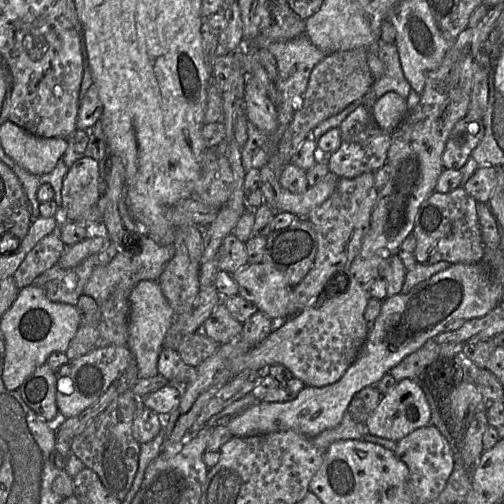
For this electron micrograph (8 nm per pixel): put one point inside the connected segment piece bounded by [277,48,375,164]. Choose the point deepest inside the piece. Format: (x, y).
(340, 78)

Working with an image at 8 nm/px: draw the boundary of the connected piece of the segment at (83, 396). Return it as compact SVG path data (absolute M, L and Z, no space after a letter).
M110 345L92 350L62 365L56 372L56 404L59 418L75 417L96 403L133 360L132 352L126 345Z

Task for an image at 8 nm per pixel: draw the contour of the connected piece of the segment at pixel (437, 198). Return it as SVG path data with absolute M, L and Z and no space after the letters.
M460 186L448 193L434 191L419 207L414 222L412 233L416 238L417 263L431 265L445 261L450 264L472 264L481 261L484 245L476 204L476 200Z

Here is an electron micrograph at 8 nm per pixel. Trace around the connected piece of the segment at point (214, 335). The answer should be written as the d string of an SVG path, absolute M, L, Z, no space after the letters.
M220 303L203 323L202 331L219 344L226 344L238 340L242 328L243 324L231 315L223 303Z

